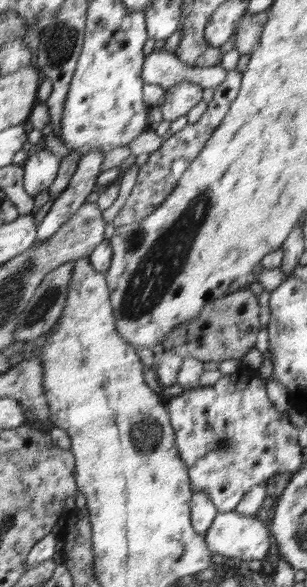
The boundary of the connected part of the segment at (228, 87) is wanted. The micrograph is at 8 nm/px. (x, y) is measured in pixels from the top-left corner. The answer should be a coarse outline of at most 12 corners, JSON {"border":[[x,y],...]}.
{"border":[[228,71],[196,123],[163,141],[139,167],[115,217],[140,223],[173,194],[240,94]]}

